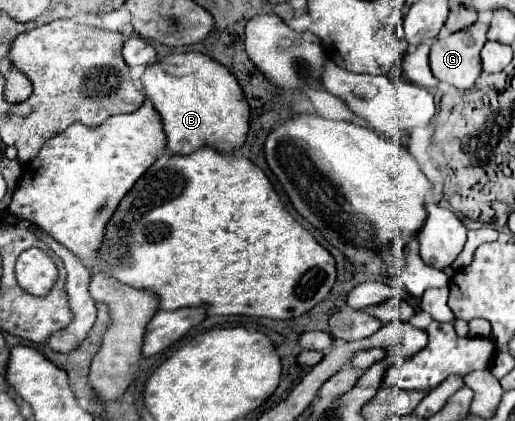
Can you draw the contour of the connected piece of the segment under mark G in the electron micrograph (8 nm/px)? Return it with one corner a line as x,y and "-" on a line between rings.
476,22
468,30
460,30
456,34
450,34
448,38
436,40
434,46
432,46
432,52
430,52
430,66
432,66
434,76
440,82
446,82
446,84
456,86
456,88
470,88
470,86
474,86
476,78
482,72
480,50
486,44
486,32
488,32
488,28
490,28
490,24

